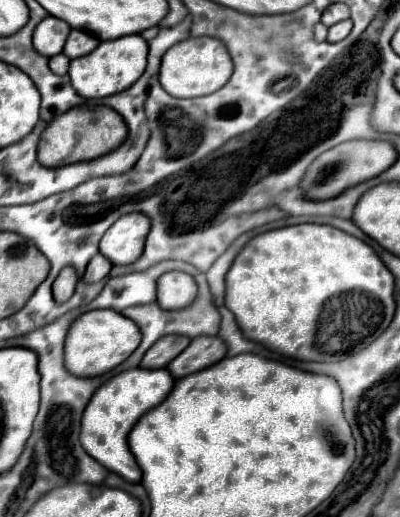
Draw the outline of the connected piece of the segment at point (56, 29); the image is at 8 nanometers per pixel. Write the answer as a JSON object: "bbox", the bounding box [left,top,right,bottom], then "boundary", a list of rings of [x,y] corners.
{"bbox":[32,16,70,58],"boundary":[[[48,16],[36,26],[32,44],[34,44],[36,52],[50,58],[50,56],[56,56],[62,52],[68,34],[70,34],[70,26],[64,20]]]}

